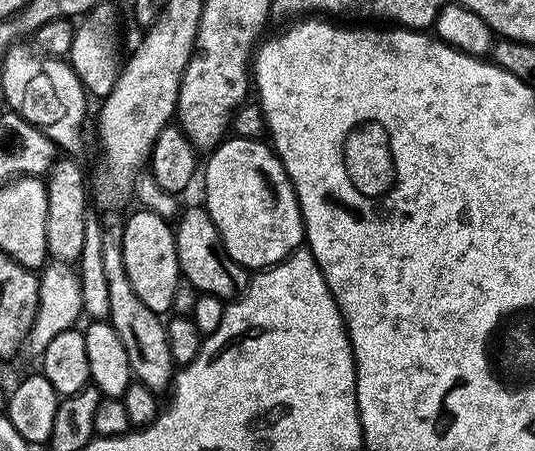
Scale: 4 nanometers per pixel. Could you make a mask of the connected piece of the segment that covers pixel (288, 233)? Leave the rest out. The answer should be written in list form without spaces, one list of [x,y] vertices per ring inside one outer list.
[[[230,135],[221,145],[215,145],[207,157],[210,158],[207,161],[205,158],[204,161],[204,173],[206,169],[204,207],[212,215],[212,223],[216,223],[216,231],[220,231],[220,239],[224,239],[224,247],[228,255],[232,255],[232,259],[236,259],[236,263],[243,265],[247,271],[261,271],[272,265],[282,264],[286,257],[303,244],[304,230],[296,191],[277,153],[265,140],[258,137]]]

